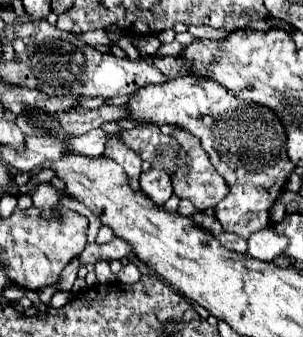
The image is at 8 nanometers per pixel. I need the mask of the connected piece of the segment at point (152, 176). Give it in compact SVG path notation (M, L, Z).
M150 168L150 170L142 172L140 186L142 186L144 194L156 204L164 204L172 196L172 182L164 170Z

